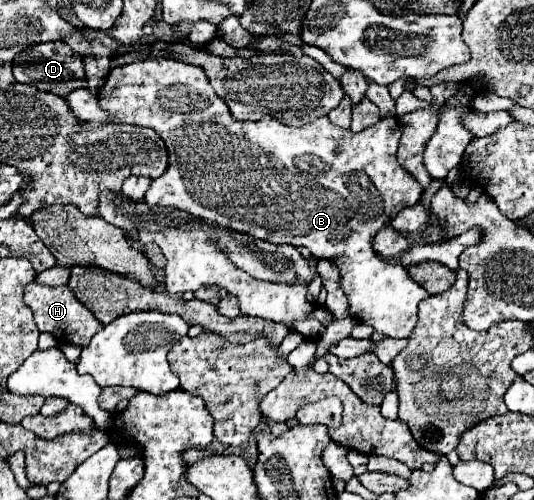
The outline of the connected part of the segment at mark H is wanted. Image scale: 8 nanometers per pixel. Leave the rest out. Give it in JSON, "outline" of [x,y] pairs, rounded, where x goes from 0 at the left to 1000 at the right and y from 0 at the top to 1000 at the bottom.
{"outline":[[[58,562],[43,578],[43,606],[62,622],[69,654],[77,662],[96,666],[110,686],[137,686],[137,690],[159,694],[170,682],[170,674],[178,670],[178,662],[185,662],[193,654],[178,638],[178,630],[140,598],[140,590],[133,586],[133,578],[125,570],[88,574],[69,562]]]}

